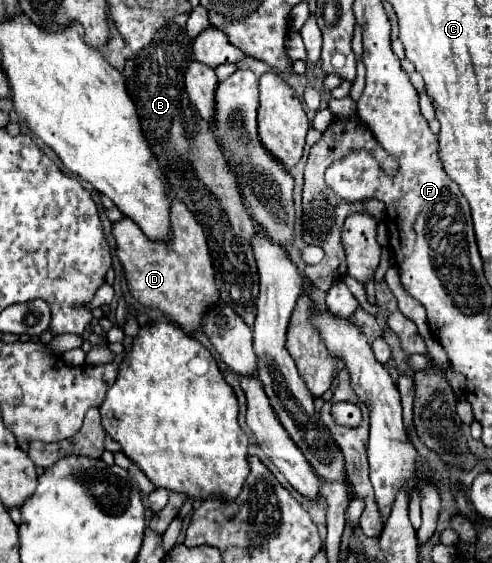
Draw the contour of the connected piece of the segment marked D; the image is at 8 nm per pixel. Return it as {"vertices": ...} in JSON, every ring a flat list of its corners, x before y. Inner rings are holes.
{"vertices":[[170,198,170,240,168,242,158,242,158,240,150,240,134,220,130,218,122,218,118,222,112,224,112,236,118,244,118,260,126,272,126,282,130,288,130,294,144,304,146,308,156,308,160,310,166,318,170,318,172,322,178,322,180,328,184,332,194,332,200,328,202,322,202,314,206,312,206,308,210,308,216,300,218,300,218,288,214,284,214,270,212,270,212,262,208,260,208,246,206,246,206,236,202,226,194,220,194,216,188,212,188,208]]}

